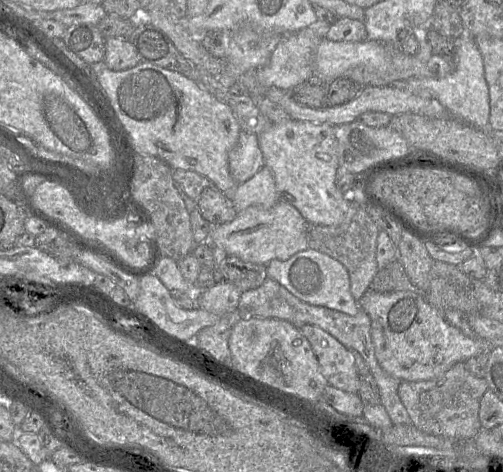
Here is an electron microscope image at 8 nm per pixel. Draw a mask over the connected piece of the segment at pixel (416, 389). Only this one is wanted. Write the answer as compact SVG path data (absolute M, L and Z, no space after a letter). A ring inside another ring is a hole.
M459 362L442 376L432 380L400 381L398 395L412 424L419 430L449 440L474 440L482 430L479 408L481 398L487 390L485 378L473 375L465 362Z

